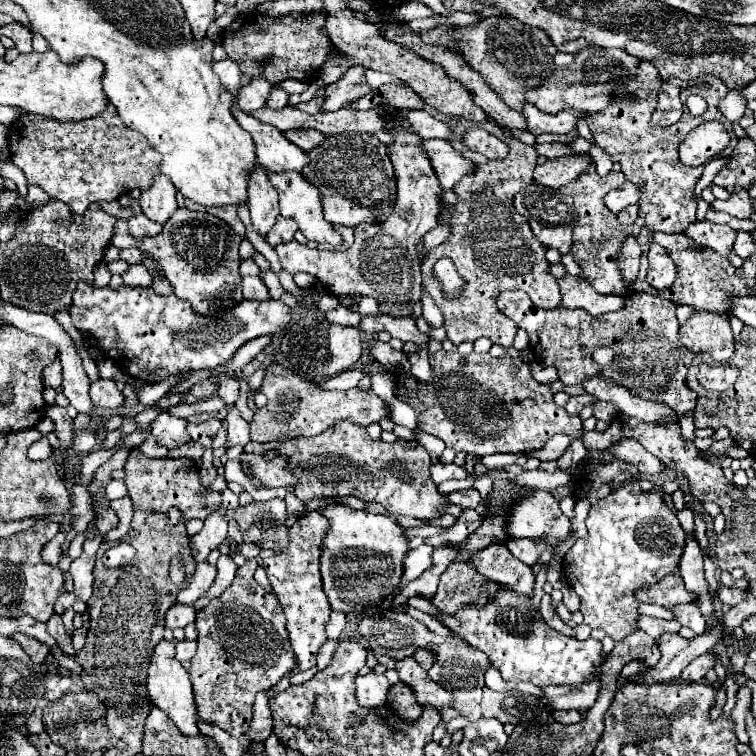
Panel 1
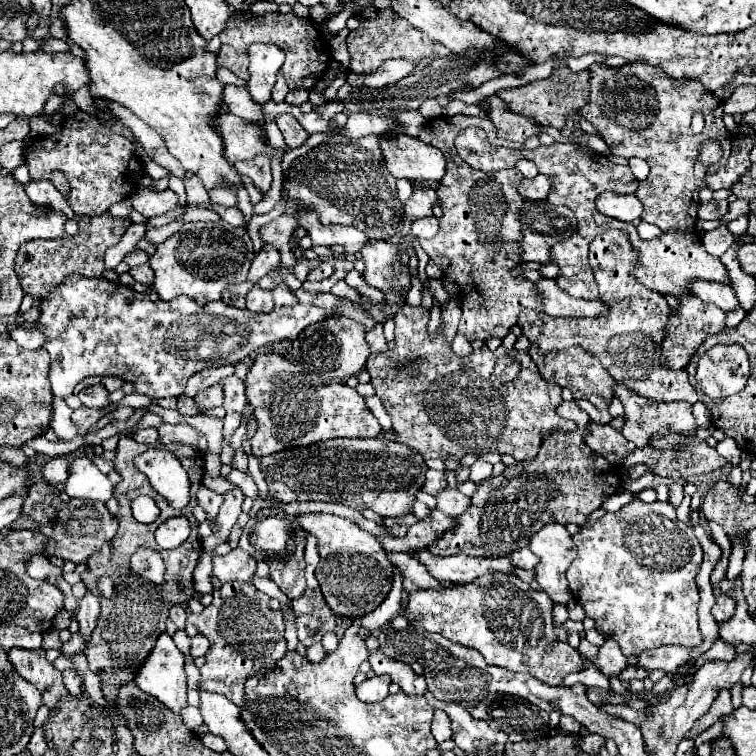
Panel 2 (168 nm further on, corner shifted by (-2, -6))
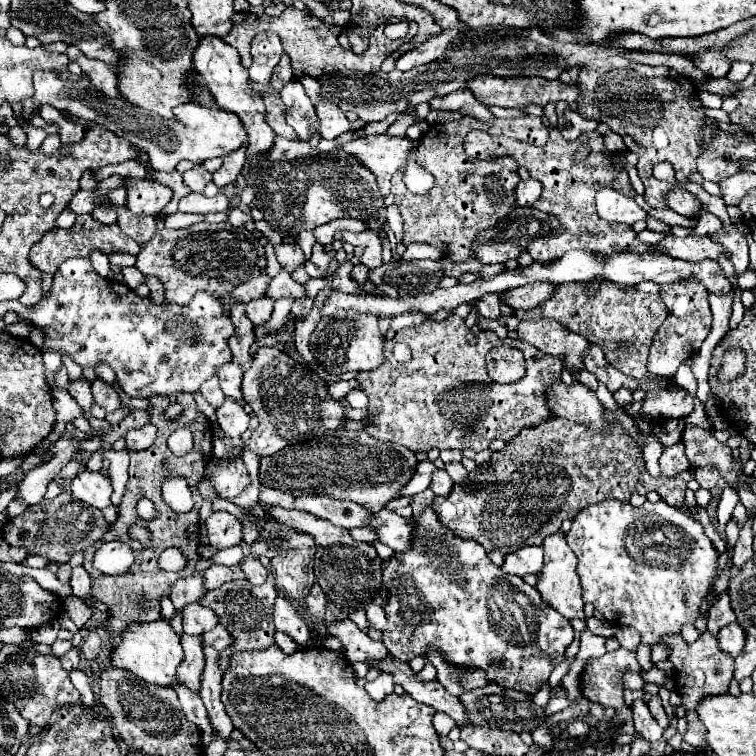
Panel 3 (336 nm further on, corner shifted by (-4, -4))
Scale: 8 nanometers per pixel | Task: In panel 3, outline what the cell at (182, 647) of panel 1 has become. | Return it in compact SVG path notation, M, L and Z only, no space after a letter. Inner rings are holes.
M217 625L215 629L211 629L211 631L205 631L203 635L201 635L201 641L203 641L203 645L205 643L209 643L211 647L215 647L217 651L221 651L221 649L225 649L225 647L229 647L231 643L231 639L229 639L231 635L227 633L227 629L225 627L221 627L221 625Z

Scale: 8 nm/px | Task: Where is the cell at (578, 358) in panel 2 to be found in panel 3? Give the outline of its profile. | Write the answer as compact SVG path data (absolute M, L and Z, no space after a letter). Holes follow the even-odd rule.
M553 319L541 321L521 321L517 327L519 339L535 345L547 355L557 355L563 367L579 381L579 373L585 369L583 357L589 351L589 341L573 331L567 331L561 323Z

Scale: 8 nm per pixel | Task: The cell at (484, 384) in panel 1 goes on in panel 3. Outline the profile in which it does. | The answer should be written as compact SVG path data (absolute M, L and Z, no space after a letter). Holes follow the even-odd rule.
M451 315L451 317L447 317L445 321L435 321L433 317L429 317L422 325L416 327L406 327L401 329L401 331L397 331L396 336L392 340L385 341L385 359L383 359L383 363L381 363L381 367L377 367L377 369L373 369L373 371L361 371L359 375L357 375L357 379L359 379L359 383L361 383L361 387L363 387L363 391L367 393L367 397L369 397L369 409L377 409L379 411L379 417L377 419L373 419L373 425L369 427L369 435L373 435L375 439L379 439L379 441L389 441L389 443L397 443L397 445L403 445L403 447L409 447L411 451L415 451L415 453L419 453L419 451L431 451L433 447L437 447L437 449L459 449L459 451L463 451L463 449L473 449L473 451L485 451L485 449L489 449L489 443L497 437L497 439L503 439L505 443L509 443L515 435L519 435L519 431L521 429L525 429L525 427L539 427L541 423L545 423L545 419L551 419L553 417L553 411L549 411L549 403L547 403L547 399L545 399L545 389L549 387L549 385L553 385L553 383L559 383L561 381L561 369L563 369L563 365L561 365L561 361L557 359L557 357L553 357L553 355L545 355L543 351L537 351L537 347L522 342L519 339L511 339L509 337L501 340L499 339L495 333L491 331L480 331L477 337L473 337L473 333L471 333L471 329L465 329L465 321L461 319L461 317L457 317L457 315ZM397 342L410 342L410 349L412 349L412 357L411 361L407 361L407 363L401 363L401 361L395 361L395 357L393 357L393 346ZM510 344L511 347L515 347L521 350L524 354L526 360L526 375L519 381L519 383L511 383L511 385L501 385L501 383L495 383L491 377L489 377L489 373L487 373L487 365L485 365L486 355L492 348L492 345Z

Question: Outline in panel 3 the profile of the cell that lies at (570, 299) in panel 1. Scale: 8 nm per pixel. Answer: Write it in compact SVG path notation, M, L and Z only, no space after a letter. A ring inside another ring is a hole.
M529 283L525 287L515 287L513 291L507 291L505 303L517 309L535 309L547 299L551 299L553 291L555 291L553 283Z

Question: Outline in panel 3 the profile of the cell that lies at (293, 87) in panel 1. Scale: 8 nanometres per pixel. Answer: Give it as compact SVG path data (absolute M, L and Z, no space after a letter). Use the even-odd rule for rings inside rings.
M291 81L281 89L281 99L287 107L287 121L297 131L299 139L307 141L307 127L317 121L314 105L299 81Z

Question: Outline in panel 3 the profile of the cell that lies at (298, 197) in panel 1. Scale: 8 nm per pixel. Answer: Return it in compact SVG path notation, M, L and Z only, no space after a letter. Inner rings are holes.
M343 231L343 241L361 249L359 261L369 269L381 265L381 241L375 231L361 231L361 233Z

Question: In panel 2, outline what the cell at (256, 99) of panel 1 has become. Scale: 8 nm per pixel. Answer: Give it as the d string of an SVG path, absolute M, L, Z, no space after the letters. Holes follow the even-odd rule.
M253 43L247 49L249 55L249 95L255 103L265 103L271 99L271 89L275 85L275 75L283 65L285 53L277 45Z

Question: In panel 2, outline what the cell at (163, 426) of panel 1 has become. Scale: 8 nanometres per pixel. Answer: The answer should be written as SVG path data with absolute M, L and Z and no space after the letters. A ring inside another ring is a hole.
M151 427L151 429L141 429L141 431L137 431L137 433L133 435L133 439L135 439L137 443L143 443L143 445L157 445L157 443L159 443L159 433L157 433L155 427Z

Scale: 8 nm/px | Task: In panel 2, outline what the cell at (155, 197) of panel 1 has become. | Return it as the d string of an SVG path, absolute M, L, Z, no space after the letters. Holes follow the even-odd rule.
M137 187L129 199L133 209L139 211L143 217L157 217L177 207L177 193L171 189L151 191L145 187Z

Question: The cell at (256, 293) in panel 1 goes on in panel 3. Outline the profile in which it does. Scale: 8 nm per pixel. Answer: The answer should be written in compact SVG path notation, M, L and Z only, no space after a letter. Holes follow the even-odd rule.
M261 297L261 299L255 299L253 303L247 303L245 311L247 311L247 317L251 319L251 323L255 325L261 325L261 323L267 323L271 319L271 313L273 313L273 299L271 297Z

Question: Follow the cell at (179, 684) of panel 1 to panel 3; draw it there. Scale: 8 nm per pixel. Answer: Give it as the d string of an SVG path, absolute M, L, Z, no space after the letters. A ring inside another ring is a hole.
M163 619L151 621L151 623L133 623L125 633L123 641L113 649L111 653L111 663L115 667L127 669L139 679L161 685L161 687L175 687L177 685L177 667L181 665L183 659L183 649L179 643L177 633L171 629L171 625Z

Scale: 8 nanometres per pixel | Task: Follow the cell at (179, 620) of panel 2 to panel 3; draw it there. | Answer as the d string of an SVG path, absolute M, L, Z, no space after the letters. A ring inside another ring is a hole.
M191 575L191 577L179 579L179 581L171 587L169 599L173 601L177 613L183 613L183 609L185 609L189 603L201 601L205 593L207 593L207 589L205 589L205 577L203 577L203 575Z

